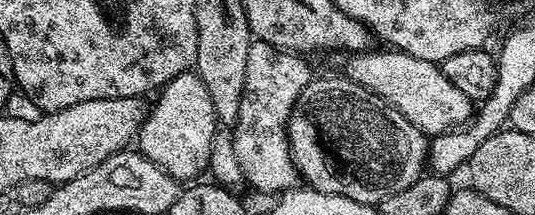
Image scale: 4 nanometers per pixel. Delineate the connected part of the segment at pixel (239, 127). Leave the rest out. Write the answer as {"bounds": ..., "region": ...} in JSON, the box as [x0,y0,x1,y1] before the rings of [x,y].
{"bounds":[231,40,311,196],"region":[[[254,40],[247,52],[247,80],[239,116],[231,127],[235,156],[246,183],[261,194],[276,196],[298,185],[297,166],[289,151],[289,117],[299,96],[309,85],[311,73],[302,55],[280,50],[266,42]]]}

